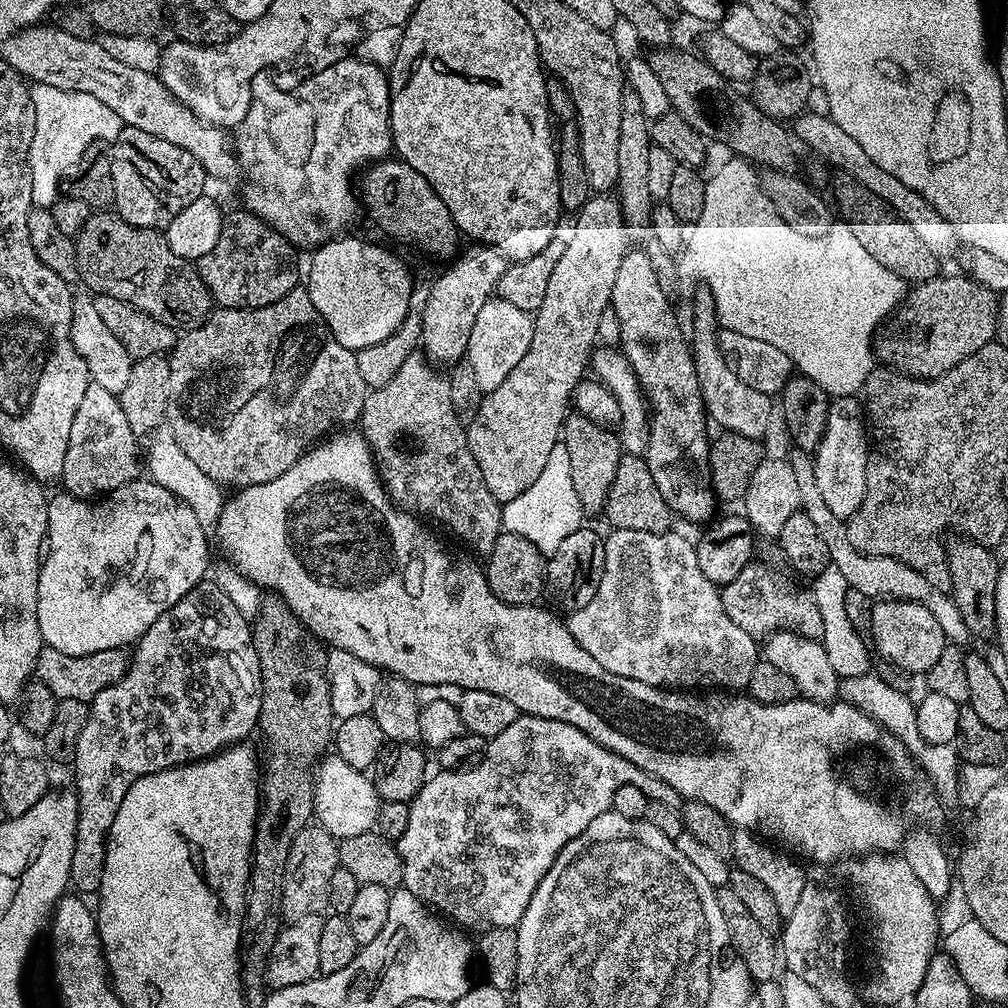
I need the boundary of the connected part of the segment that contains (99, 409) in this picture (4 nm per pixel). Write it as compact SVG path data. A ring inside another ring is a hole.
M89 383L70 425L70 442L60 471L63 491L81 498L100 498L118 486L129 484L142 472L142 448L136 445L133 421L122 414L119 395Z

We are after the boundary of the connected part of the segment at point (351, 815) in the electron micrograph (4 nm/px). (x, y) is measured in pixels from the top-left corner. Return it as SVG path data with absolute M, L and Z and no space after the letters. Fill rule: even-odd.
M328 754L321 759L316 770L316 804L314 816L320 827L326 828L331 836L340 840L354 838L354 834L366 834L376 827L376 815L381 806L381 799L376 794L376 788L365 773L354 770L354 766L346 766L342 758Z

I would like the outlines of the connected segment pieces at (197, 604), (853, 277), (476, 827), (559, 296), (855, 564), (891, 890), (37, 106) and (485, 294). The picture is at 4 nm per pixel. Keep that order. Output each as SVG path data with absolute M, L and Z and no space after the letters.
M215 582L197 584L196 588L187 592L178 603L170 606L170 610L163 612L154 622L154 626L150 626L150 630L146 630L143 636L136 641L134 651L130 656L128 669L121 680L114 682L114 686L106 686L106 690L99 692L90 701L86 727L82 729L82 735L78 738L74 761L74 767L76 767L74 791L78 798L78 826L74 838L74 858L70 862L71 887L80 894L87 894L86 892L99 893L102 870L106 862L110 826L116 822L118 806L122 806L122 798L126 798L126 790L130 790L130 786L134 786L134 782L139 776L161 772L167 768L175 768L177 764L190 764L197 760L207 760L209 756L215 756L225 746L247 741L249 739L248 735L257 731L261 706L260 663L258 662L258 650L252 641L252 624L246 618L242 618L242 614L238 614L237 608L230 603L230 598L226 598L226 594L222 594L222 590L218 590Z
M760 176L752 179L752 188L711 188L706 183L706 202L702 206L702 214L691 221L686 232L686 239L682 249L682 264L685 269L692 268L692 272L700 280L705 280L707 291L711 292L716 303L716 318L720 321L721 329L729 328L734 334L746 334L746 338L758 338L761 342L770 342L770 346L778 346L786 358L790 358L793 369L799 375L810 378L829 397L856 396L863 389L866 378L872 373L874 367L874 353L872 351L872 337L878 325L888 319L888 315L894 311L896 305L904 299L906 291L905 281L898 274L892 273L877 261L854 238L854 234L843 222L833 223L826 234L821 236L807 236L800 234L798 230L790 230L790 226L774 210L774 206L766 198L764 189L760 187Z
M523 714L517 715L516 720L510 722L510 726L506 726L506 730L502 730L502 734L491 737L487 741L483 756L467 771L445 772L440 770L437 773L437 776L436 773L429 775L422 790L418 790L418 794L408 804L410 823L406 825L406 834L402 834L402 838L398 841L402 858L402 874L404 875L402 887L410 890L410 894L414 894L441 917L455 922L464 930L469 930L468 928L476 928L475 930L515 928L520 923L522 914L526 914L526 906L530 906L530 898L534 898L534 890L538 890L538 882L542 882L542 878L546 878L546 870L550 870L550 866L554 864L554 858L558 858L562 846L566 846L566 842L578 838L578 834L582 834L582 830L586 830L586 826L590 826L590 822L594 822L594 818L598 818L603 812L611 809L612 799L614 793L618 791L618 786L627 784L638 786L638 790L642 790L642 794L646 794L649 800L667 804L679 805L682 800L682 797L666 782L662 782L657 776L652 776L646 770L634 766L634 762L602 747L598 742L594 742L594 738L582 734L582 730L578 730L566 722Z
M590 195L574 218L576 225L564 240L562 258L558 258L558 262L554 262L554 266L548 269L546 298L542 298L542 306L532 316L530 350L522 354L518 366L514 366L514 370L506 374L506 378L496 389L481 399L478 414L474 414L474 418L466 426L468 449L474 454L474 462L478 462L478 470L482 470L486 486L490 486L490 494L494 494L494 498L501 502L518 498L518 494L534 486L539 474L545 469L550 450L561 439L572 392L585 379L586 365L597 343L598 321L612 303L618 266L622 266L622 258L630 251L630 228L615 195Z
M793 447L791 451L792 453L787 453L786 459L792 465L794 478L798 478L800 507L806 514L806 518L810 518L810 522L814 522L818 534L822 537L822 542L826 542L831 567L846 578L849 589L861 591L873 602L878 600L918 602L922 606L926 606L926 610L930 610L930 614L934 614L934 619L938 621L938 626L942 626L942 634L949 645L967 645L966 642L969 643L970 637L966 630L966 622L962 622L962 614L956 603L953 602L951 595L930 586L930 582L926 582L926 578L922 578L922 574L918 574L918 570L910 570L910 566L906 566L906 562L898 562L898 558L867 556L865 552L854 550L848 537L847 523L841 517L836 516L834 510L830 510L830 506L826 506L822 494L818 494L818 482L814 478L813 457L797 447Z
M860 854L855 858L849 859L848 864L848 880L852 883L852 888L856 891L858 899L864 903L864 912L868 915L868 924L872 927L872 944L876 947L876 969L872 972L872 977L868 980L868 985L862 988L862 992L869 996L876 1004L900 1004L904 999L915 997L918 986L922 986L922 978L926 978L926 966L930 966L930 958L935 956L938 951L938 941L941 939L940 934L940 918L938 915L937 901L926 890L926 886L922 886L922 882L918 880L914 870L910 868L910 862L906 862L903 855L900 854Z
M39 82L30 88L34 102L34 138L28 151L28 173L32 176L32 203L38 208L51 208L61 195L62 181L73 166L89 151L95 140L111 142L122 127L118 114L90 94L58 90Z
M476 242L468 247L472 248L465 247L445 267L449 268L429 286L424 296L424 308L419 309L422 355L429 364L440 370L451 369L452 365L467 357L470 330L474 330L478 310L482 310L482 306L493 299L498 278L506 274L510 263L498 249L489 244Z

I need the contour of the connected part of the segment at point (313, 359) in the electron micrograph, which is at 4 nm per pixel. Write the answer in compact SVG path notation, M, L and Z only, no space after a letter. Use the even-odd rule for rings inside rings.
M297 286L286 294L286 298L278 298L278 302L270 302L270 306L261 308L221 308L217 307L195 328L187 329L177 339L168 356L170 366L170 386L168 387L167 427L171 428L174 438L178 438L178 446L186 450L186 455L202 469L202 474L214 478L214 482L228 490L239 490L258 486L278 478L278 474L286 474L294 462L313 447L317 438L324 438L341 426L352 426L360 419L360 411L370 391L366 382L362 382L362 374L358 371L356 352L342 346L338 338L328 329L328 323L318 314L314 302L310 298L307 287Z

